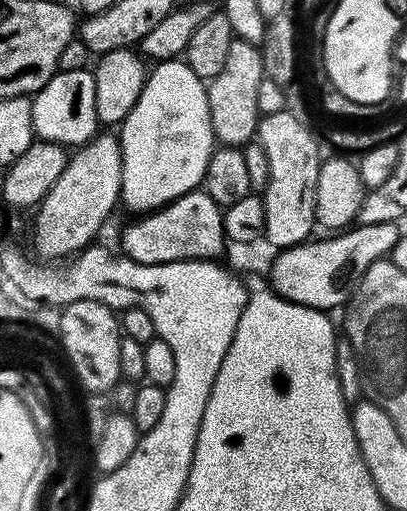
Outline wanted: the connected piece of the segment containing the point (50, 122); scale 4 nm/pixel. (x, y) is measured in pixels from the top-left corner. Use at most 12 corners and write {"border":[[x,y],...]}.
{"border":[[89,68],[59,71],[32,97],[40,141],[77,147],[99,132]]}

